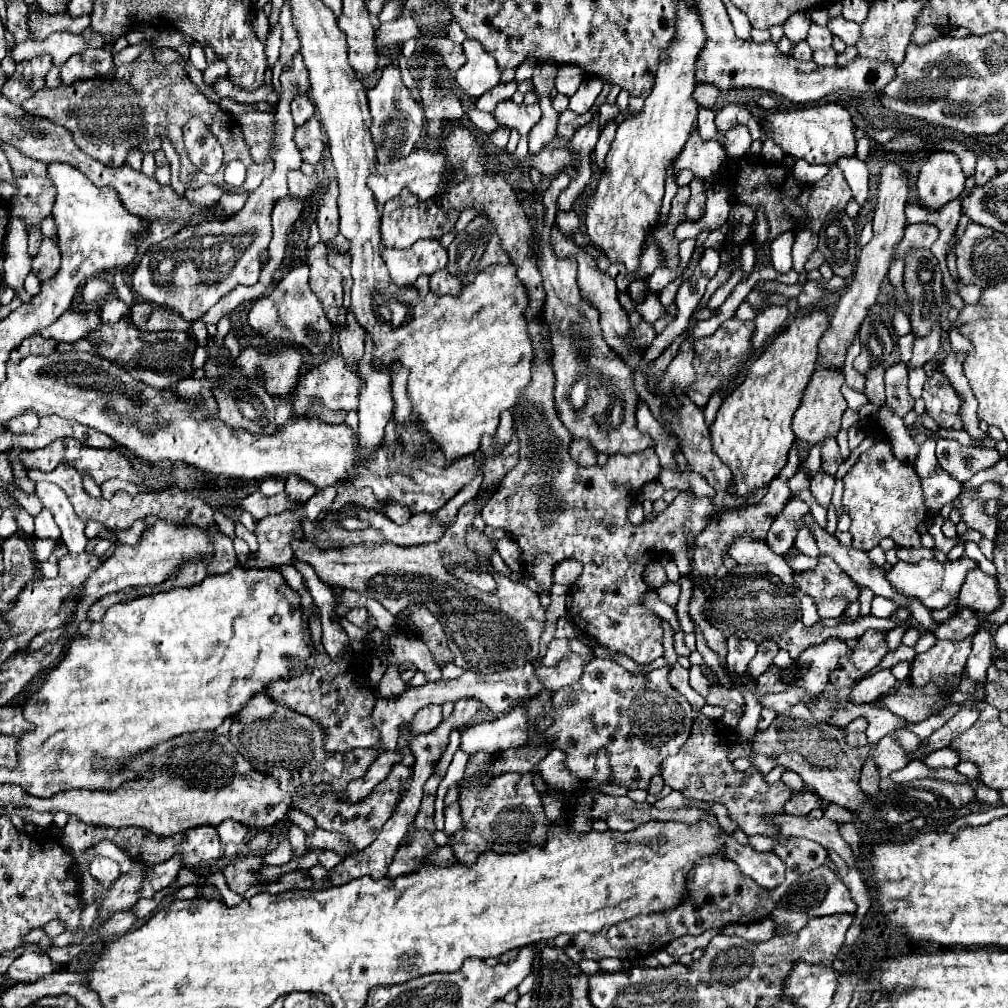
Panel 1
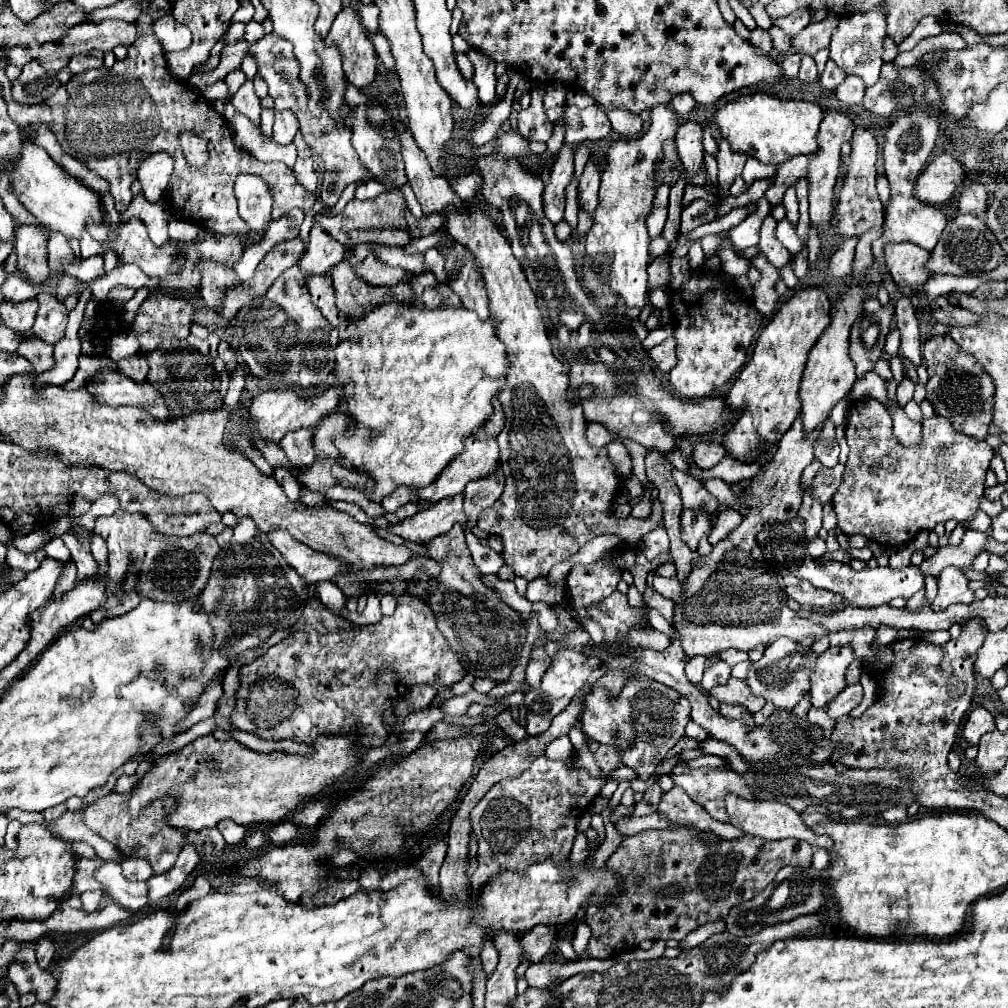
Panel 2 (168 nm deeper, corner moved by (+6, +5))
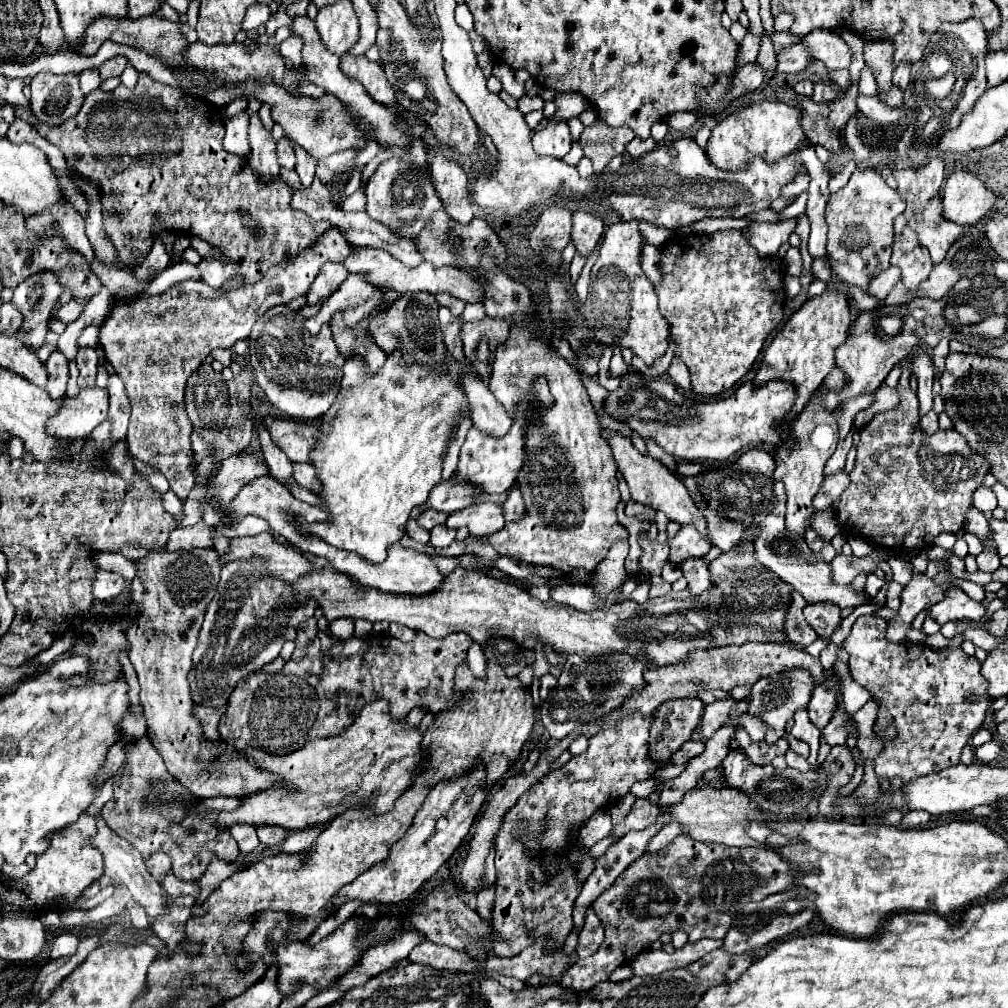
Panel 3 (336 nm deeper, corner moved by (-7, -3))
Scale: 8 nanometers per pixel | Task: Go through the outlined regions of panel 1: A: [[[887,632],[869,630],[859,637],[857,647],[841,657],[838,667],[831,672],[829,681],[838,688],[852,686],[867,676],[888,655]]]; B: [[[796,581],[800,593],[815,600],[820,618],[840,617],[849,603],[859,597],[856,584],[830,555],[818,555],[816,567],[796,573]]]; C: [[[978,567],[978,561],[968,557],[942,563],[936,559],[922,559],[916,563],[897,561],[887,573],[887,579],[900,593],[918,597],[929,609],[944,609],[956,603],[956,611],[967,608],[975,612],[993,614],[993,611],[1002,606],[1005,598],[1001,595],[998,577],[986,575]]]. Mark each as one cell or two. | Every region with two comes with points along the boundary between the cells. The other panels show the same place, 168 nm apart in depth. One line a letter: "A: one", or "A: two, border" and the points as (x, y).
A: one
B: two, border (815, 600), (837, 595), (845, 596), (850, 601)
C: two, border (978, 569), (973, 568), (965, 575), (965, 579), (958, 591), (956, 603)

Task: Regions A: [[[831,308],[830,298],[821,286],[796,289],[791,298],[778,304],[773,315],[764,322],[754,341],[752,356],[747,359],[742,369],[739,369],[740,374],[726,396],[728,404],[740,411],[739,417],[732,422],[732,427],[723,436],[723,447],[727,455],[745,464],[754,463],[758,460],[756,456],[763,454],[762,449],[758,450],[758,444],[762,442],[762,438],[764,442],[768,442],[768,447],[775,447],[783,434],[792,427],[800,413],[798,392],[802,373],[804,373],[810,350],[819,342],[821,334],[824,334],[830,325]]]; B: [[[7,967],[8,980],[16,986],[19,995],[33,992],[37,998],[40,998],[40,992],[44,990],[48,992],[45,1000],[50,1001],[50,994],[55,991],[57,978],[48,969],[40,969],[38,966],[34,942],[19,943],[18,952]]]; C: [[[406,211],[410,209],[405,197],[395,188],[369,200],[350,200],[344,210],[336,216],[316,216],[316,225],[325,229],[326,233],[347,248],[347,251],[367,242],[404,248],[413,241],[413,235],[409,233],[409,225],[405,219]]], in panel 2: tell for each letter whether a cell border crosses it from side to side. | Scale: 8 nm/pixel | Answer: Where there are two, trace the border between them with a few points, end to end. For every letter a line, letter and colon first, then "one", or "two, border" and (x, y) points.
A: one
B: one
C: one

